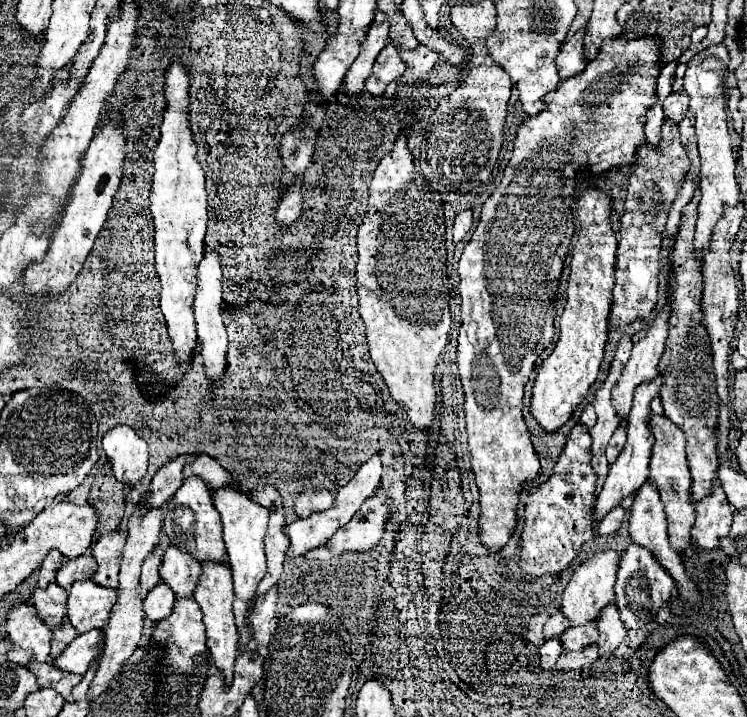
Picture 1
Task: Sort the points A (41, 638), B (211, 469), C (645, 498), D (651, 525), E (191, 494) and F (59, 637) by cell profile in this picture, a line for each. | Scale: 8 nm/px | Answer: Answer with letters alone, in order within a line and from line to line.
A
B
C D
E
F

